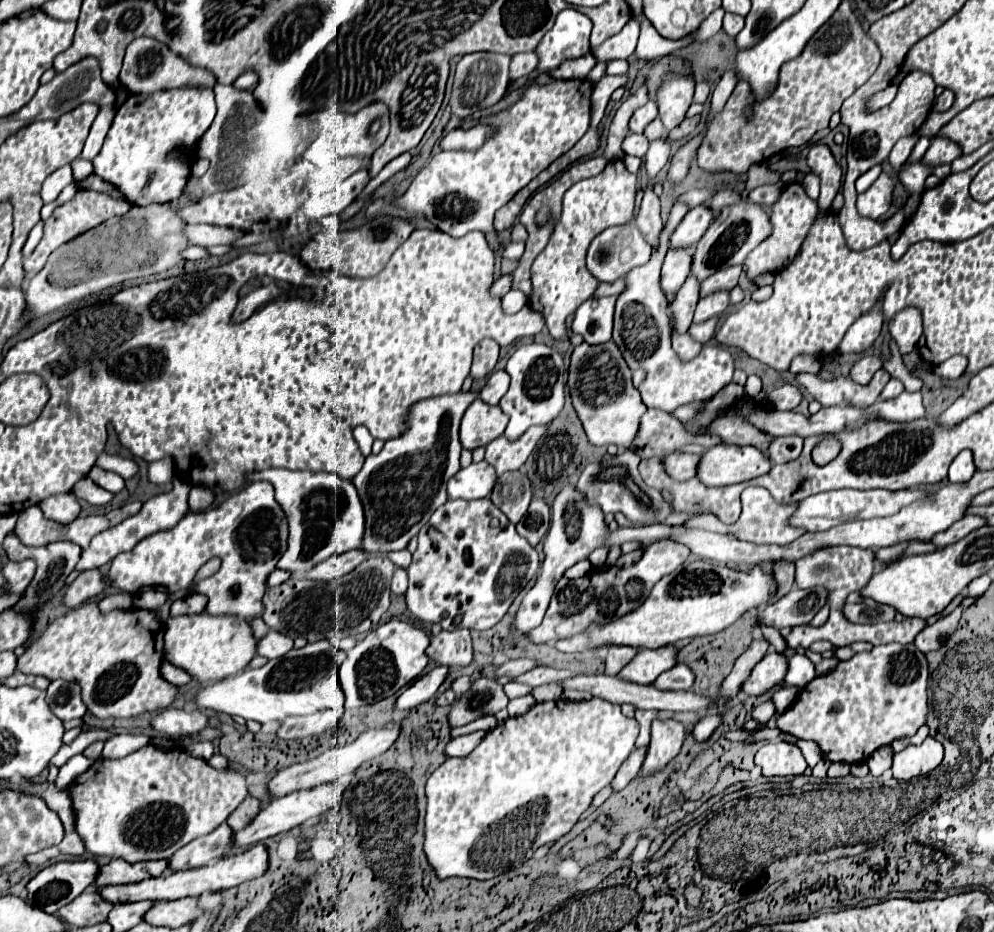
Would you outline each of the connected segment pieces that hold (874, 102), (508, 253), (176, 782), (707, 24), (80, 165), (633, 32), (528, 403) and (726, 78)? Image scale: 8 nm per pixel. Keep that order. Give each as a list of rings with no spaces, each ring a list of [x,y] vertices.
[[[888,85],[884,91],[880,91],[880,93],[876,93],[872,99],[870,99],[870,109],[880,109],[882,105],[888,105],[888,103],[892,103],[892,99],[896,97],[896,89],[898,89],[898,85]]]
[[[506,243],[502,249],[502,257],[506,259],[520,259],[524,253],[524,243]]]
[[[148,743],[122,759],[94,761],[88,771],[78,775],[68,785],[68,793],[76,815],[76,831],[82,837],[86,849],[92,855],[108,853],[108,857],[120,857],[128,863],[138,863],[168,859],[170,855],[174,855],[174,851],[178,851],[192,839],[214,831],[228,819],[238,803],[242,803],[242,799],[248,795],[248,789],[246,779],[234,769],[218,771],[204,759],[190,755],[186,749],[162,749]]]
[[[716,9],[714,13],[710,13],[710,17],[704,19],[704,23],[690,35],[694,43],[700,43],[700,41],[706,41],[710,39],[712,35],[716,35],[716,31],[722,29],[722,17],[724,17],[724,9]]]
[[[74,159],[70,165],[72,165],[72,171],[74,171],[76,179],[84,179],[84,177],[88,177],[92,173],[92,161]]]
[[[630,19],[620,33],[616,33],[610,39],[606,39],[600,47],[592,49],[592,53],[594,53],[594,57],[598,61],[628,59],[634,53],[634,49],[636,49],[638,35],[640,35],[640,21],[638,19]]]
[[[528,343],[520,345],[516,353],[508,359],[506,373],[510,375],[512,383],[508,393],[502,397],[500,407],[510,417],[504,435],[508,439],[516,439],[532,425],[548,425],[564,407],[564,387],[568,379],[568,369],[562,361],[562,355],[548,347],[546,343]]]
[[[726,71],[726,75],[722,75],[722,79],[718,81],[718,85],[716,85],[714,93],[712,93],[712,99],[710,99],[710,103],[712,103],[710,113],[720,113],[720,111],[722,111],[722,107],[726,105],[730,93],[732,93],[734,87],[736,87],[736,81],[738,81],[738,79],[736,79],[734,71]]]

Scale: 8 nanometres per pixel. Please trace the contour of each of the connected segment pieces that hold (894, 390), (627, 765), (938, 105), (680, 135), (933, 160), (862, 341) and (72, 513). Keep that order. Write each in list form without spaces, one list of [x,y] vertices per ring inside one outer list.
[[[890,379],[890,381],[886,383],[886,387],[884,387],[884,391],[880,393],[880,399],[894,399],[894,397],[898,397],[902,391],[904,391],[904,385],[902,385],[898,379]]]
[[[642,747],[642,749],[634,749],[634,751],[630,753],[630,757],[622,763],[622,767],[618,769],[614,781],[610,783],[614,791],[622,791],[622,789],[624,789],[624,787],[638,775],[638,767],[642,767],[642,759],[644,759],[644,755],[646,755],[646,747]]]
[[[945,89],[940,96],[936,97],[933,110],[936,112],[947,111],[952,106],[954,98],[954,93],[949,89]]]
[[[694,115],[694,117],[686,117],[678,127],[674,127],[670,133],[668,133],[668,139],[670,141],[678,141],[678,139],[684,139],[688,135],[692,135],[696,129],[698,129],[698,123],[702,121],[702,115]]]
[[[932,137],[928,151],[922,157],[922,163],[928,167],[938,167],[942,163],[952,163],[956,157],[960,157],[962,147],[956,141],[944,139],[944,137]]]
[[[874,307],[874,311],[866,313],[862,319],[858,319],[850,327],[850,331],[844,335],[838,351],[840,353],[862,353],[862,351],[866,351],[878,339],[882,323],[884,323],[882,313],[878,311],[878,307]]]
[[[60,493],[54,497],[48,497],[39,504],[46,519],[66,525],[75,520],[81,511],[80,503],[74,493]]]

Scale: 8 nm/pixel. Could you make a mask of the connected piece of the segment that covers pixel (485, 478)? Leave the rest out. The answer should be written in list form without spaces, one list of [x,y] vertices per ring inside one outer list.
[[[486,461],[470,463],[468,467],[460,469],[448,481],[448,499],[482,499],[488,497],[494,483],[496,471]]]

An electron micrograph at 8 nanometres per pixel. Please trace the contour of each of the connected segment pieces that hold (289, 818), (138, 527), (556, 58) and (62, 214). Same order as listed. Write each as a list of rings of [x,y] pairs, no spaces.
[[[334,783],[334,785],[314,787],[314,789],[310,789],[310,791],[290,793],[290,795],[284,795],[282,799],[270,801],[268,805],[264,805],[264,807],[260,809],[260,813],[258,813],[244,829],[232,833],[232,847],[248,847],[248,845],[260,843],[260,841],[264,841],[264,839],[268,839],[268,837],[274,837],[274,835],[278,835],[278,833],[286,833],[286,831],[290,831],[292,827],[302,825],[304,821],[314,819],[314,817],[326,813],[330,807],[334,807],[334,805],[340,803],[342,791],[344,791],[344,785]]]
[[[176,477],[172,491],[160,493],[160,495],[148,499],[148,501],[142,505],[142,509],[140,509],[138,515],[128,517],[126,521],[122,521],[122,523],[118,523],[118,525],[114,525],[114,527],[102,531],[102,533],[98,533],[98,535],[92,539],[92,545],[82,551],[82,557],[80,557],[80,563],[78,563],[76,569],[86,571],[86,569],[102,567],[102,565],[106,565],[108,561],[112,561],[118,553],[130,551],[140,539],[148,537],[148,535],[152,535],[152,533],[156,533],[156,531],[164,531],[164,529],[174,527],[174,525],[188,513],[188,495],[190,495],[190,489],[192,489],[190,483],[186,483],[186,481],[182,481],[180,477]]]
[[[568,7],[560,11],[554,27],[542,37],[534,53],[538,55],[538,73],[558,69],[566,59],[578,59],[590,53],[592,19]]]
[[[78,189],[76,197],[72,201],[68,201],[66,205],[60,205],[58,209],[54,209],[54,213],[50,215],[50,219],[46,219],[44,223],[44,237],[42,241],[38,243],[38,247],[32,251],[32,255],[28,257],[28,261],[24,261],[24,271],[26,273],[38,273],[52,251],[56,251],[60,245],[68,243],[70,239],[76,239],[78,235],[90,231],[92,227],[104,223],[106,219],[110,217],[116,217],[116,215],[122,215],[122,203],[104,195],[104,193],[98,193],[98,191],[90,191],[90,189]]]

